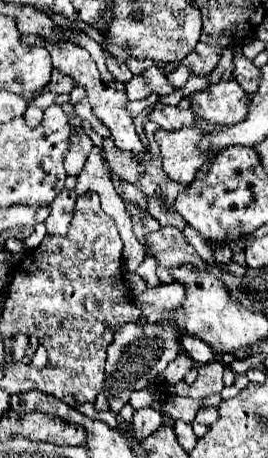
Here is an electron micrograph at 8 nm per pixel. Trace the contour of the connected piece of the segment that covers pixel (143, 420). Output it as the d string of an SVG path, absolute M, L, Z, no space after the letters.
M152 407L138 409L134 411L134 419L132 419L132 439L142 441L148 435L152 435L160 425L162 425L162 415L156 409Z

